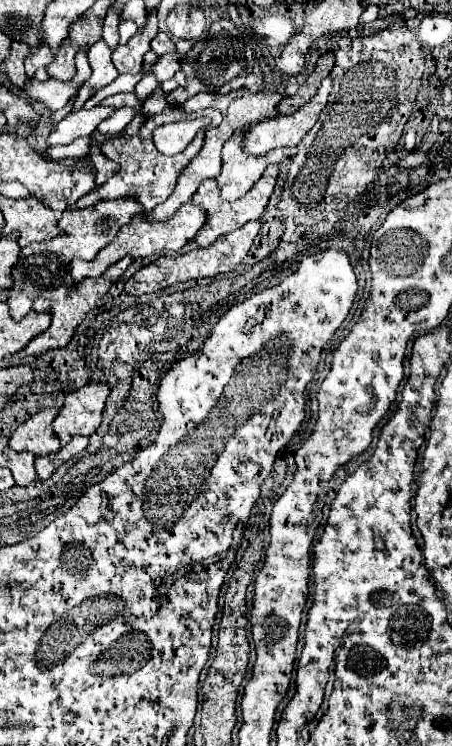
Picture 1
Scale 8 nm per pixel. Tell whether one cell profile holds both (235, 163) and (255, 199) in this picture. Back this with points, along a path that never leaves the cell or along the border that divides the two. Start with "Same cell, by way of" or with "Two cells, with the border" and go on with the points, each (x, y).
Two cells, with the border (216, 179), (219, 186), (219, 197), (224, 202), (235, 202), (252, 189), (252, 186), (262, 177), (267, 167)

